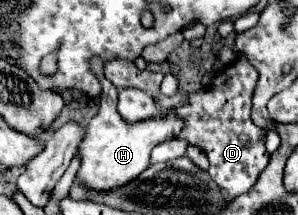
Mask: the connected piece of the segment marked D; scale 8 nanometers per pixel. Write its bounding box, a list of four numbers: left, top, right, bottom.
[176,56,270,198]

